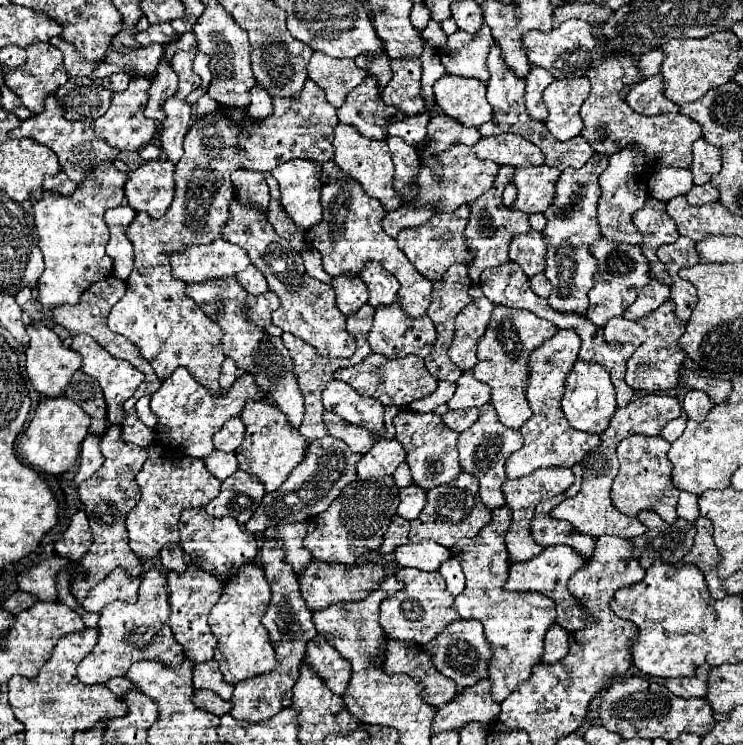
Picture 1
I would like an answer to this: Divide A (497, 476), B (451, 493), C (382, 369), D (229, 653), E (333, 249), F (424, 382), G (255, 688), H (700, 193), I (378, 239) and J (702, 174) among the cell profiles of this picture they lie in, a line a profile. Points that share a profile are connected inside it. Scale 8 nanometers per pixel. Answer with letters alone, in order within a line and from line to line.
A
B
C F
D
E I
G
H
J

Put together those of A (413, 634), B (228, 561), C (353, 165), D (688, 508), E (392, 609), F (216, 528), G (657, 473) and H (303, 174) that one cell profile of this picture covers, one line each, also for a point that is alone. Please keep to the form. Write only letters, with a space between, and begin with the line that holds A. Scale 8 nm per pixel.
A E
B F
C
D
G
H

